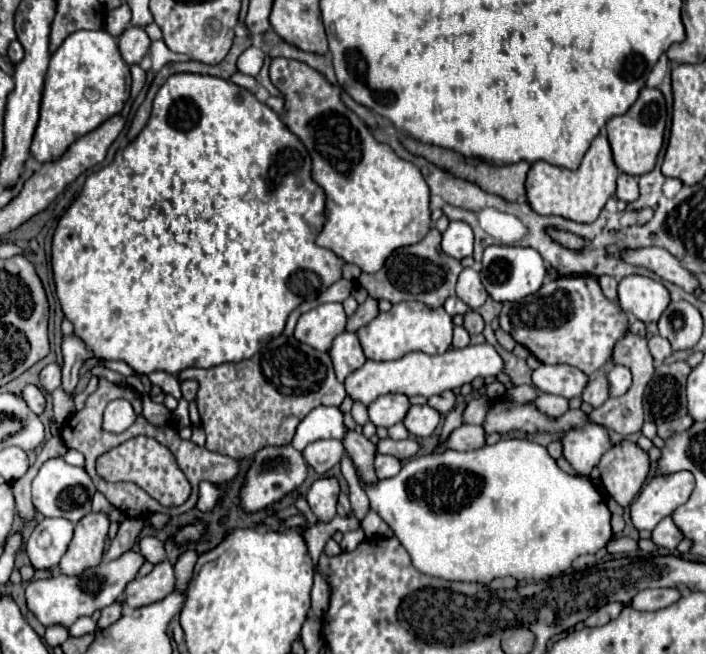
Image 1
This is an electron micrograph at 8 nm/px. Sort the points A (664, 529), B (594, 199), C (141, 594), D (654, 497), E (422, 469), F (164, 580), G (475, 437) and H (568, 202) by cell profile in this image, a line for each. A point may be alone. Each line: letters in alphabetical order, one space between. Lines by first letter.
A
B H
C F
D
E
G

